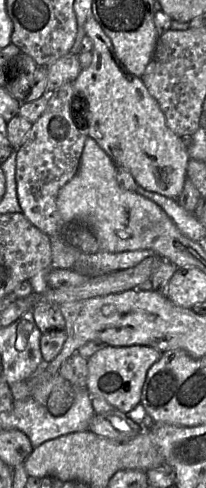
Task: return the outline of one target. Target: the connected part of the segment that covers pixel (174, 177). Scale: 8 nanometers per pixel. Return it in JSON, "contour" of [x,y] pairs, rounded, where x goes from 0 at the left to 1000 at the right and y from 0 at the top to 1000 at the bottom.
{"contour":[[[456,35],[417,43],[413,68],[451,84],[451,119],[432,137],[354,166],[354,227],[379,232],[413,258],[427,256],[427,281],[461,287],[558,338],[626,350],[670,381],[859,410],[922,330],[888,283],[811,258],[767,209],[689,162],[636,152],[578,123],[539,82]]]}

